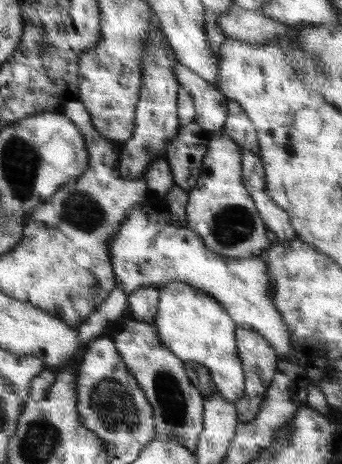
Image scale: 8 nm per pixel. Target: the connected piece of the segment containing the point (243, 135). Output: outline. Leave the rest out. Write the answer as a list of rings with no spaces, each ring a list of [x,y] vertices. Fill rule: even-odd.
[[[230,100],[230,112],[220,132],[231,137],[232,141],[237,142],[240,148],[252,150],[260,156],[260,145],[255,125],[237,101]]]

